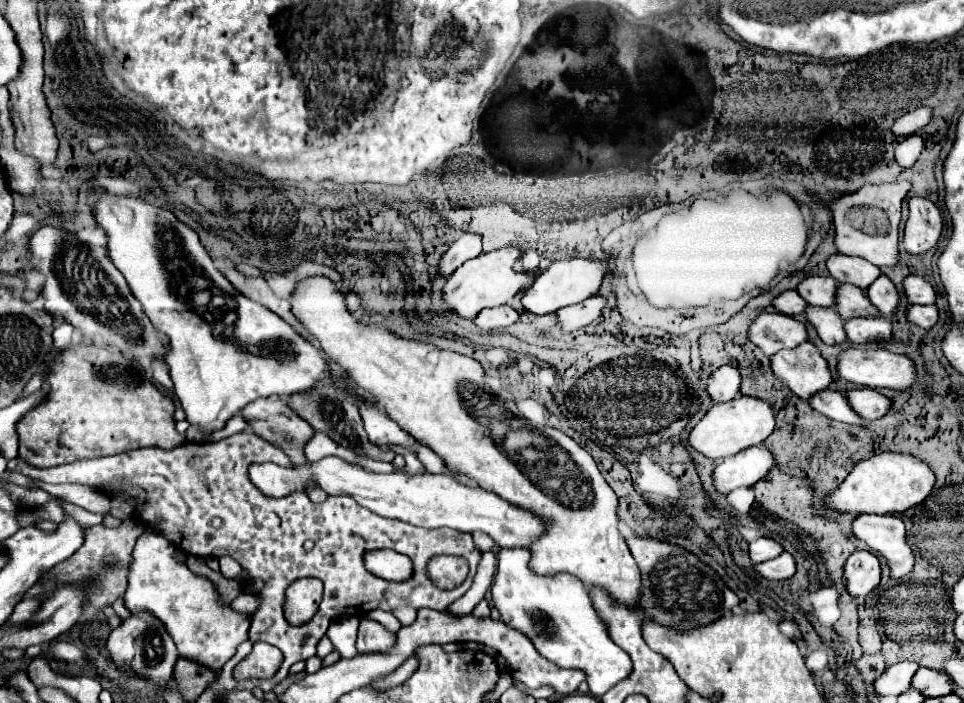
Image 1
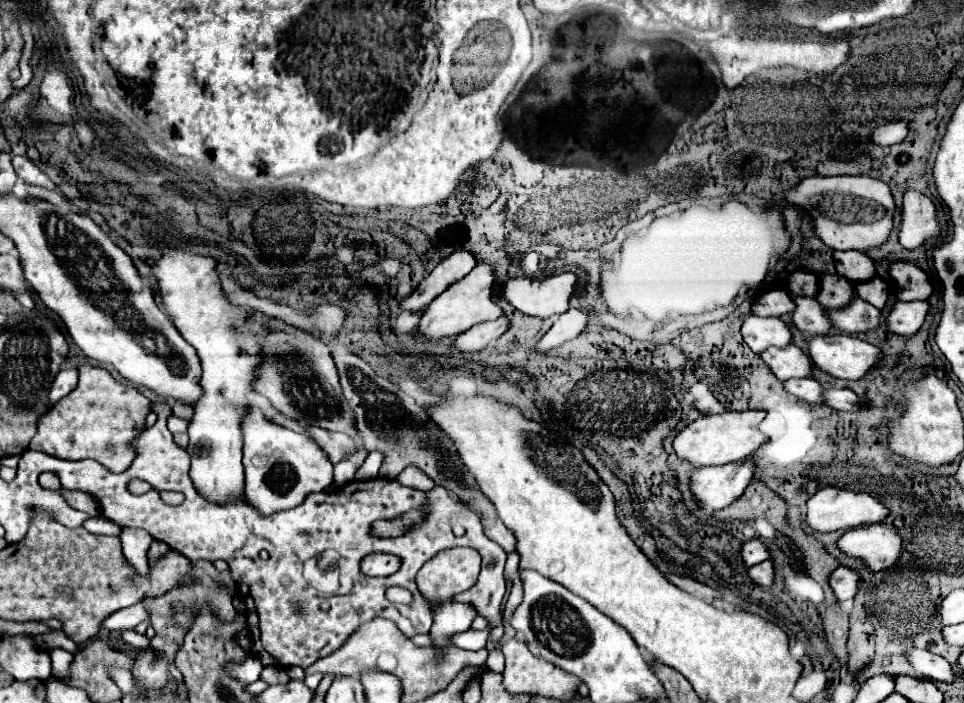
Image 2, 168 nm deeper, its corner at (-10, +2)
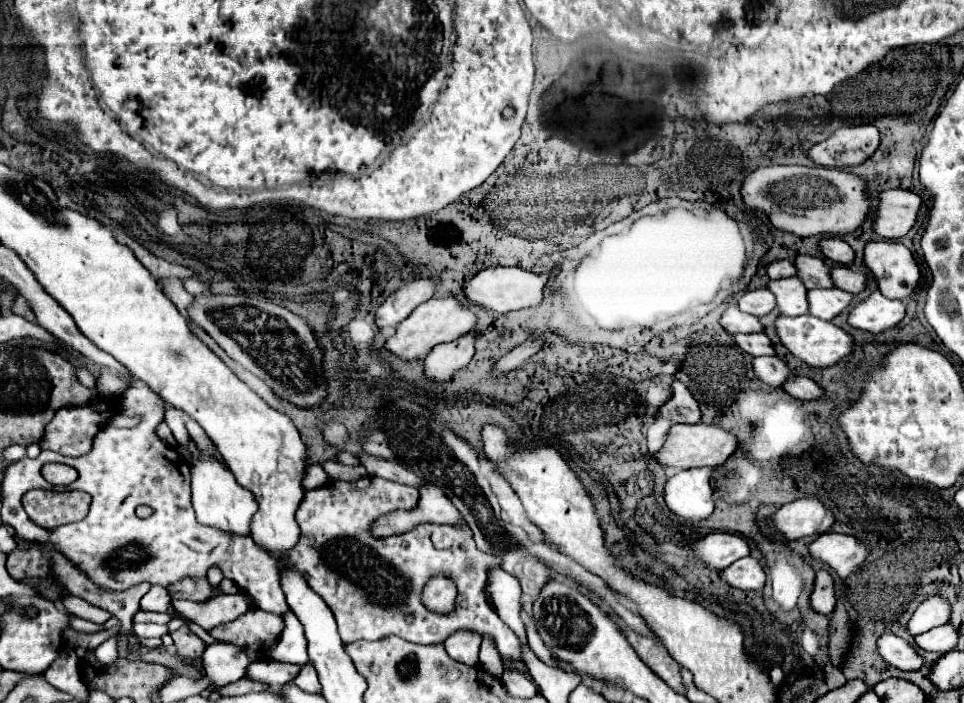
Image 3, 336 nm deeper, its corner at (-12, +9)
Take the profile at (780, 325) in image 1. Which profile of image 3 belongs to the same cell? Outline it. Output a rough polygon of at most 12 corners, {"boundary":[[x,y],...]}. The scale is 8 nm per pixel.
{"boundary":[[735,305],[719,323],[729,333],[763,333],[755,315]]}

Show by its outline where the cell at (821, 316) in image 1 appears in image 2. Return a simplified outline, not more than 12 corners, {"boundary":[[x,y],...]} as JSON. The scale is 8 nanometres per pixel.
{"boundary":[[793,296],[791,322],[825,334],[831,322],[815,298]]}

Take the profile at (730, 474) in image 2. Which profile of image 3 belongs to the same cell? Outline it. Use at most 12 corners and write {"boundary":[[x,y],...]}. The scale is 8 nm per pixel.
{"boundary":[[715,467],[687,469],[665,487],[669,509],[689,521],[715,507]]}

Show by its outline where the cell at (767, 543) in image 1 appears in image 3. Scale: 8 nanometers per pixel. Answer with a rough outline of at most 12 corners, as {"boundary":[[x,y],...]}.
{"boundary":[[709,533],[689,545],[711,569],[723,569],[751,553],[737,533]]}

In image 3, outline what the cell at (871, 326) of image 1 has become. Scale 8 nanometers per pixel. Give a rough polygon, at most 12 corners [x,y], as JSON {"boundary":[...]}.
{"boundary":[[811,289],[809,313],[835,319],[855,299],[847,291]]}

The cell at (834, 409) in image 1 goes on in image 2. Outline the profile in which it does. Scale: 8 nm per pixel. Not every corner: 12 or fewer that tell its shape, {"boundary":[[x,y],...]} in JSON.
{"boundary":[[791,378],[783,386],[809,404],[821,404],[823,388],[813,378]]}

